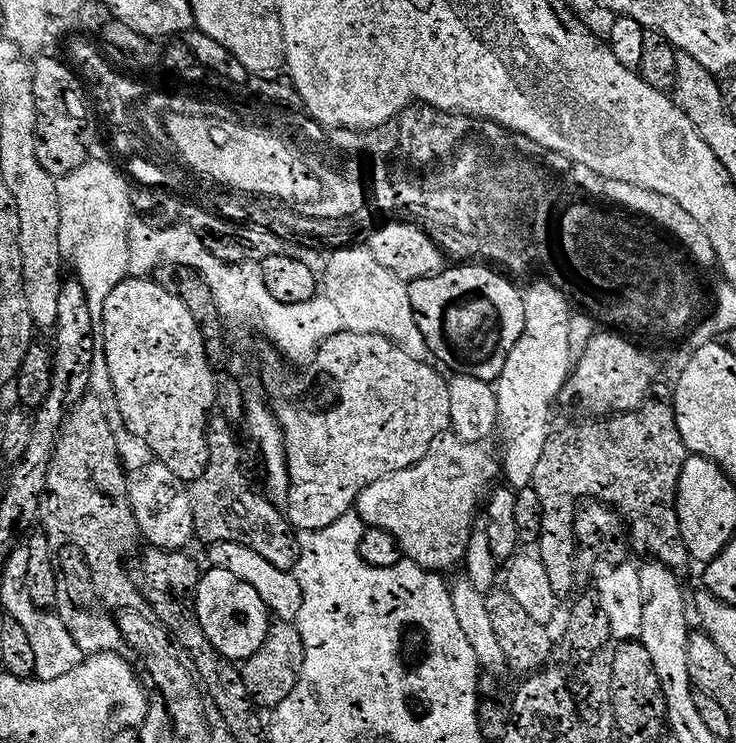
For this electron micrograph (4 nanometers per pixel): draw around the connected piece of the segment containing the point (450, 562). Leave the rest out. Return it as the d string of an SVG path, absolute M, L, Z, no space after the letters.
M456 434L438 437L430 446L426 458L406 470L391 472L378 482L366 486L360 492L354 505L355 515L360 515L369 528L381 528L388 531L400 544L403 555L422 566L427 572L443 574L447 568L458 565L465 559L467 546L474 531L472 523L476 520L476 507L481 507L486 489L493 483L496 472L498 476L497 457L487 452L483 443L468 443Z

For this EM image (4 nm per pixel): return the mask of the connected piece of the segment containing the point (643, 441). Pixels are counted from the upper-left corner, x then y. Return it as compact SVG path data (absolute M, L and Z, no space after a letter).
M656 404L656 408L648 408L648 412L636 412L636 416L624 416L624 420L612 420L612 424L600 424L600 428L584 428L584 432L568 432L568 444L564 444L564 440L560 440L560 444L552 444L552 448L545 448L545 453L542 454L541 461L538 462L538 468L541 470L544 483L550 483L552 488L564 488L564 492L592 492L592 496L604 496L604 500L616 500L623 519L629 524L630 540L634 548L636 544L637 550L648 552L652 555L649 557L653 561L664 564L673 570L681 570L680 568L690 564L690 557L680 533L680 519L676 513L676 494L680 490L680 475L689 455L688 447L682 442L682 436L678 434L675 410L668 412L668 408L660 408L660 404Z

